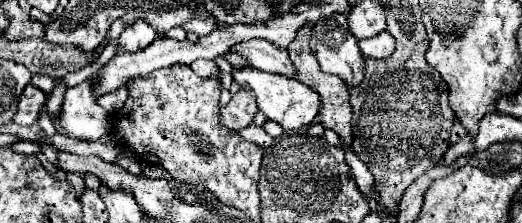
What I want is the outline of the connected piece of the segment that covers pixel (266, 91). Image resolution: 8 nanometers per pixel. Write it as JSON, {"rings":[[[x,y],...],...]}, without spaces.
{"rings":[[[256,68],[234,70],[234,80],[238,84],[250,84],[250,88],[258,96],[258,110],[262,114],[266,114],[268,120],[278,122],[284,130],[300,130],[304,126],[310,126],[314,122],[314,118],[318,116],[318,110],[322,106],[320,96],[312,88],[308,88],[306,84],[302,84],[298,80],[288,80],[284,76],[260,72]]]}

